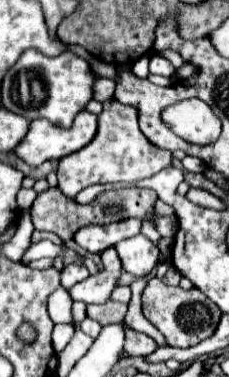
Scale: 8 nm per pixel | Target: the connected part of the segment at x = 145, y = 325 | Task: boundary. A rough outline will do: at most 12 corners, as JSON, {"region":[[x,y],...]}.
{"region":[[145,278],[131,284],[124,321],[132,329],[166,346],[164,336],[143,316]]}

